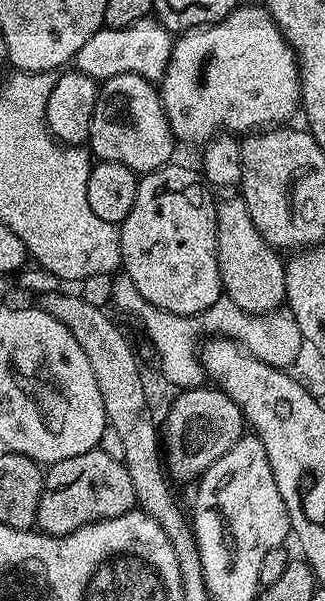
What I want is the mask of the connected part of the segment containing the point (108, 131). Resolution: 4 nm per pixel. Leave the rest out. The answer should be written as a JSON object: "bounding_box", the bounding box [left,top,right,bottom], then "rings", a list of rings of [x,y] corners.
{"bounding_box":[87,73,175,175],"rings":[[[134,73],[100,82],[87,145],[97,161],[123,163],[123,167],[131,167],[139,175],[170,164],[174,160],[175,138],[163,111],[158,86]]]}

